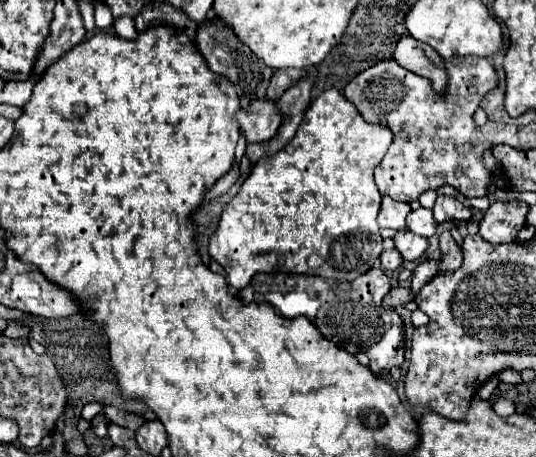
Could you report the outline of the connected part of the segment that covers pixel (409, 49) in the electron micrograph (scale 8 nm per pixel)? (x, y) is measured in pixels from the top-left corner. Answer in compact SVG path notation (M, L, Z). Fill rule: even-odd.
M403 35L397 41L397 47L393 51L393 59L405 67L407 71L421 75L431 81L433 89L437 93L443 93L443 85L447 81L447 73L443 67L443 59L437 51L433 51L429 45L415 41L409 35Z

